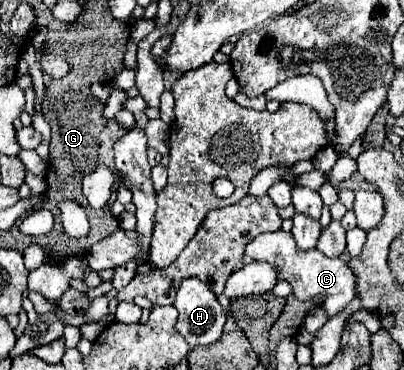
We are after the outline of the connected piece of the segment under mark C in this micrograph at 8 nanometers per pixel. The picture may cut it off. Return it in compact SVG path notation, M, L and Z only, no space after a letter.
M276 230L258 234L254 240L246 246L246 256L256 262L268 262L274 268L278 268L278 278L286 280L292 286L292 294L306 302L306 300L322 300L322 308L326 310L328 318L334 318L340 314L348 302L354 298L354 274L346 266L342 258L328 258L318 250L306 250L298 252L296 242L290 232Z

